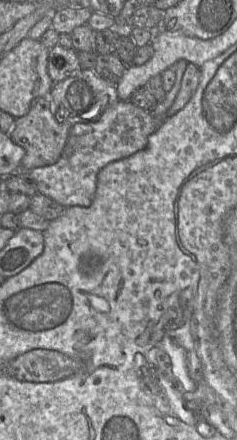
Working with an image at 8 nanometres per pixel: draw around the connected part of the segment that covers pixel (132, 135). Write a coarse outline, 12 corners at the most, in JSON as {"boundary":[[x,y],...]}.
{"boundary":[[129,100],[71,126],[28,174],[64,207],[90,206],[99,171],[144,149],[162,121]]}

